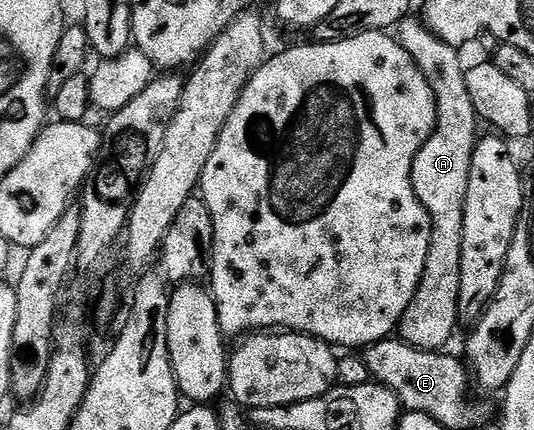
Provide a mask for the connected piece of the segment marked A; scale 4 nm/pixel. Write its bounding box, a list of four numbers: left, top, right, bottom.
[398,18,478,352]

